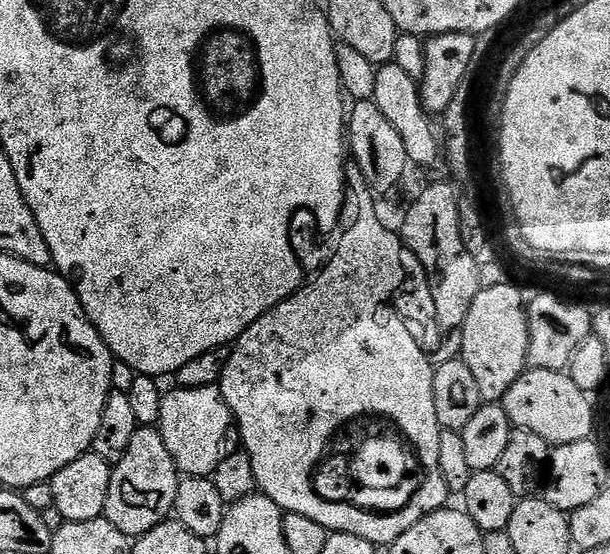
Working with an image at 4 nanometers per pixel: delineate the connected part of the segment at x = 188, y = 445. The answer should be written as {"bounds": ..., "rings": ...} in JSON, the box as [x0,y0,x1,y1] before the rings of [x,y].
{"bounds":[157,387,233,477],"rings":[[[176,387],[175,392],[171,392],[162,397],[160,402],[160,412],[157,427],[161,438],[165,442],[165,450],[173,458],[173,462],[179,467],[180,473],[184,477],[188,476],[206,476],[214,477],[219,461],[225,455],[223,448],[223,439],[227,436],[227,431],[232,431],[233,417],[229,406],[223,400],[223,394],[218,387],[209,388],[180,388]]]}

